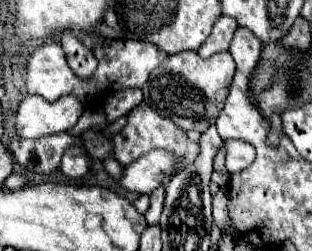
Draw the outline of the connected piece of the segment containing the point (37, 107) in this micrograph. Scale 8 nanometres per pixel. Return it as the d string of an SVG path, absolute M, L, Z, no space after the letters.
M27 96L17 112L17 134L21 138L41 138L49 134L69 132L83 112L77 96L63 96L59 100L45 100Z

